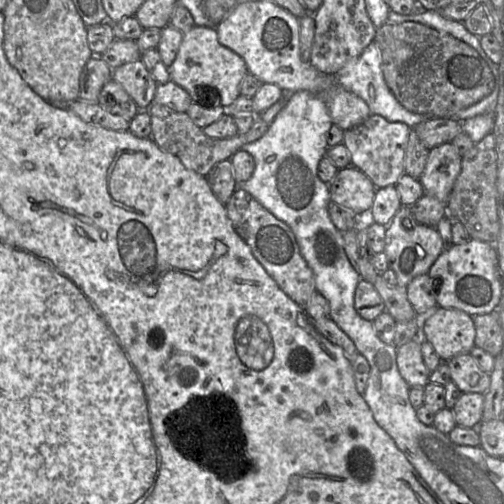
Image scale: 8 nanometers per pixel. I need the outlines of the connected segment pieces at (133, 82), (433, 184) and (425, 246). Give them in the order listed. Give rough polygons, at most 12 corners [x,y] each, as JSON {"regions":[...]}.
{"regions":[[[141,59],[112,71],[140,110],[149,109],[158,83]],[[452,142],[431,149],[420,177],[447,204],[462,156]],[[402,205],[384,253],[401,288],[427,274],[443,251],[438,230]]]}

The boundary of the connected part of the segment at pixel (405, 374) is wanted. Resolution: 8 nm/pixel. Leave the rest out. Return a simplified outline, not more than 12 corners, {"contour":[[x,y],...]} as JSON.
{"contour":[[421,338],[397,348],[397,366],[410,387],[424,388],[430,371]]}

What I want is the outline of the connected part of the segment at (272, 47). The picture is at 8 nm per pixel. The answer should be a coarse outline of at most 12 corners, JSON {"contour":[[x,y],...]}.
{"contour":[[242,3],[216,26],[248,72],[321,97],[343,131],[372,115],[334,75],[302,60],[299,18]]}

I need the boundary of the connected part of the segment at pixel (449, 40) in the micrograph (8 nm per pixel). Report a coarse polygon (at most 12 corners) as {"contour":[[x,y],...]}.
{"contour":[[417,22],[373,41],[410,112],[455,118],[495,88],[467,43]]}

